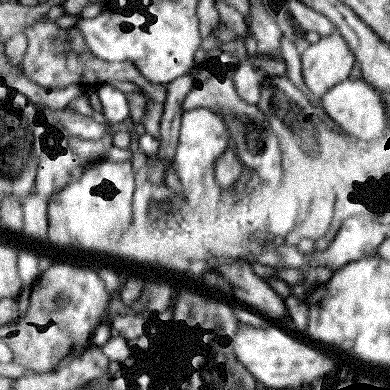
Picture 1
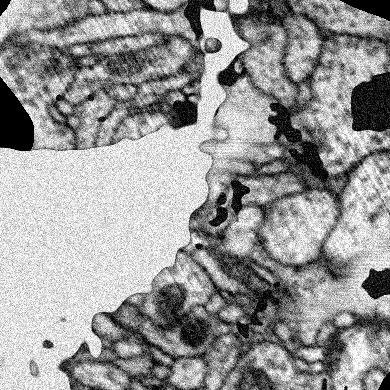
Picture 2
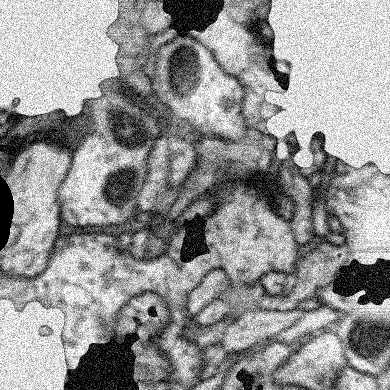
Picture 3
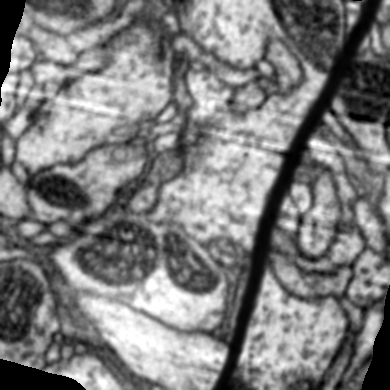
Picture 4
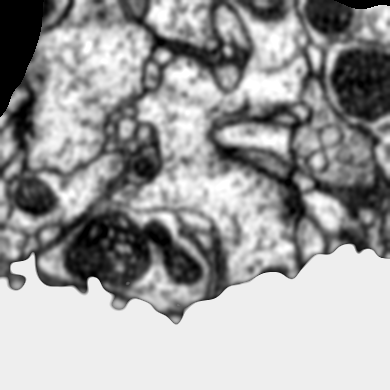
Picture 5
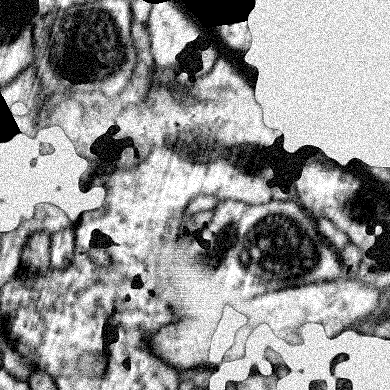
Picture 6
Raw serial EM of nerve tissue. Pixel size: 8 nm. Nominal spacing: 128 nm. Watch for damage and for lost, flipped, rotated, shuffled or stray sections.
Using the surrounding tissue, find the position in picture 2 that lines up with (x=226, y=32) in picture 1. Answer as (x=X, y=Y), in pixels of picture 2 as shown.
(x=52, y=82)

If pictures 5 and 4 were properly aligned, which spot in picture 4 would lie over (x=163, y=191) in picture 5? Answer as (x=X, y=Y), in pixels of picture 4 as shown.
(x=177, y=194)

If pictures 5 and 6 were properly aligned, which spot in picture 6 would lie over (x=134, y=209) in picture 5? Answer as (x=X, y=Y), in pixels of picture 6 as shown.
(x=255, y=207)

